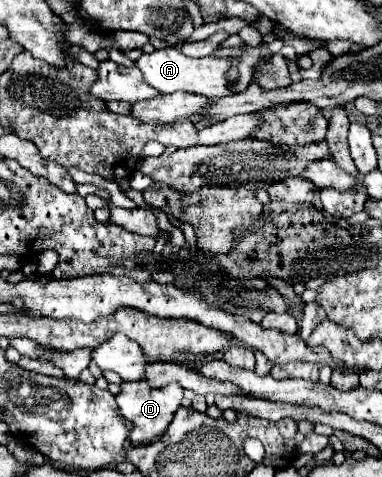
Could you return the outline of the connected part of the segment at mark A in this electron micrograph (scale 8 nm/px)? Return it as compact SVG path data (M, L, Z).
M158 49L154 53L144 53L138 61L136 67L142 71L144 81L150 83L152 87L156 87L160 93L176 93L176 91L188 91L188 93L200 93L206 95L210 99L216 97L226 97L232 95L230 89L230 79L228 79L228 71L232 67L232 57L202 57L202 59L194 59L194 57L186 57L180 49Z

